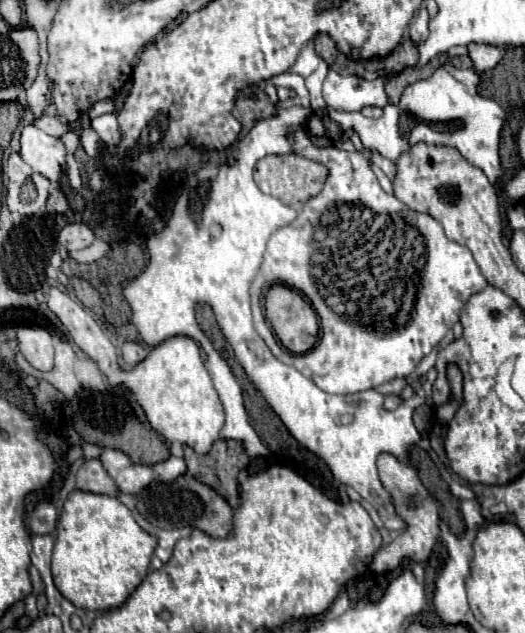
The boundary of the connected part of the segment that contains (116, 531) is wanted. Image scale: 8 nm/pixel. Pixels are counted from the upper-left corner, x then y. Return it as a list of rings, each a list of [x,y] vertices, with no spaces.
[[[75,489],[73,493],[69,493],[57,523],[57,541],[53,549],[55,587],[61,591],[63,597],[67,597],[73,605],[81,609],[87,609],[87,611],[117,609],[145,579],[155,547],[157,547],[157,539],[137,525],[131,511],[117,497],[85,493]]]

